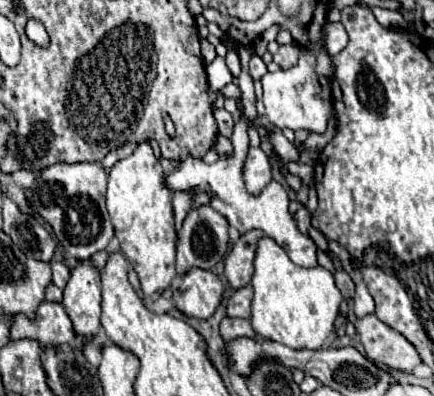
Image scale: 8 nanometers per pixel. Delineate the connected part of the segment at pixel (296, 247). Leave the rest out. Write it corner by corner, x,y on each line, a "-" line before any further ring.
244,116
234,126
232,144
234,144
234,152
226,158
218,158
218,162
214,162
214,164
206,164
202,160
196,160
192,156
188,156
186,162
180,162
180,166
174,174
166,176
168,186
172,190
194,188
198,194
200,192
210,192
212,194
210,206
216,212
224,214
228,224
234,226
240,234
258,228
266,236
274,238
290,254
292,262
296,262
298,266
318,266
316,244
296,228
296,222
294,222
292,214
288,212
288,194
282,188
282,184
272,180
258,196
252,196
244,190
244,180
242,180
242,174
240,174
240,166
244,164
244,154
248,152
248,122
246,122

